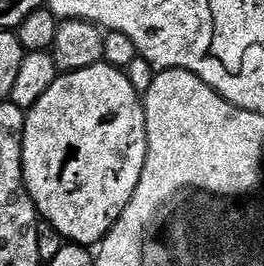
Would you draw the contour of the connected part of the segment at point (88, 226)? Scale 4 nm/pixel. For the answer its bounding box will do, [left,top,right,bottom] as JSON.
[23,89,145,245]

